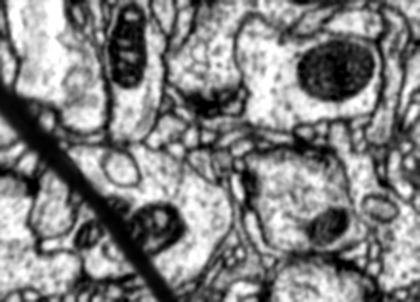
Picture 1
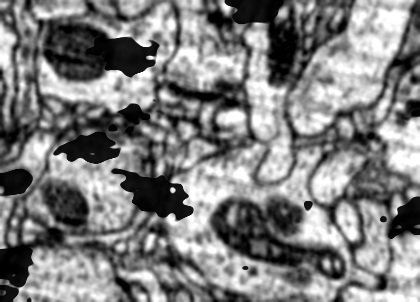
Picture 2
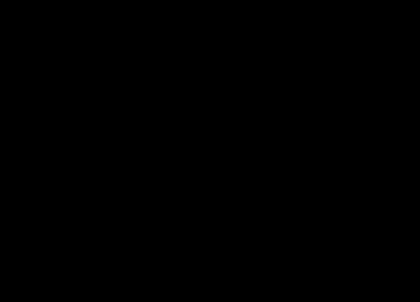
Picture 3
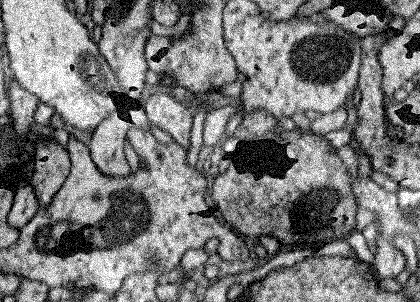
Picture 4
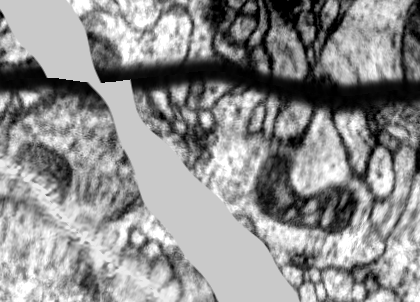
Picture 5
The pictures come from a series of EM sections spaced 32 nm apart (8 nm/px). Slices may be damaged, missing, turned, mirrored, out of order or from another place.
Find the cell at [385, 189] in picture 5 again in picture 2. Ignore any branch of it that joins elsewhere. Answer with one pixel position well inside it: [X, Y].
[345, 217]

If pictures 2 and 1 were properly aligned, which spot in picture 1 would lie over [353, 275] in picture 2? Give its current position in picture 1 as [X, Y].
[64, 243]

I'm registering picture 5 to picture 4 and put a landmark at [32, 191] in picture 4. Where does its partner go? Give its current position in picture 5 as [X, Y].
[369, 147]

